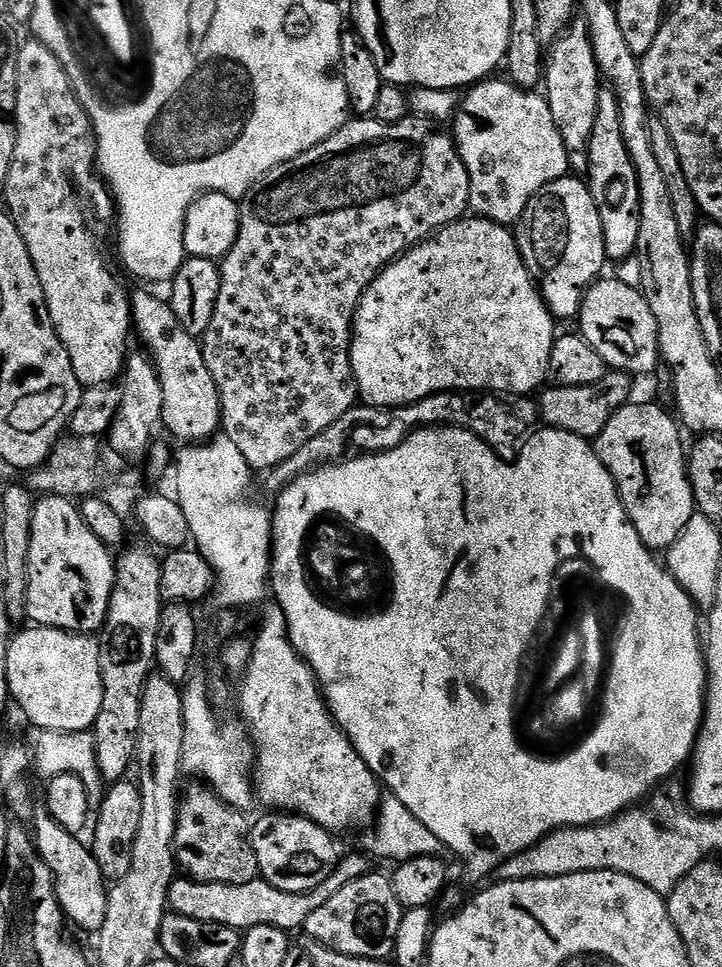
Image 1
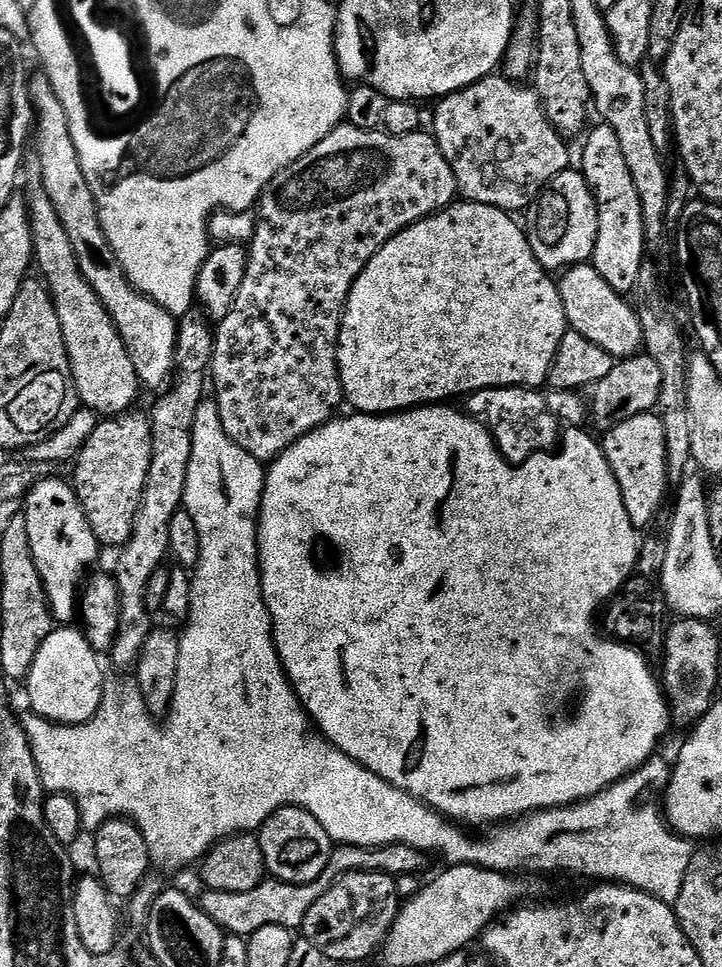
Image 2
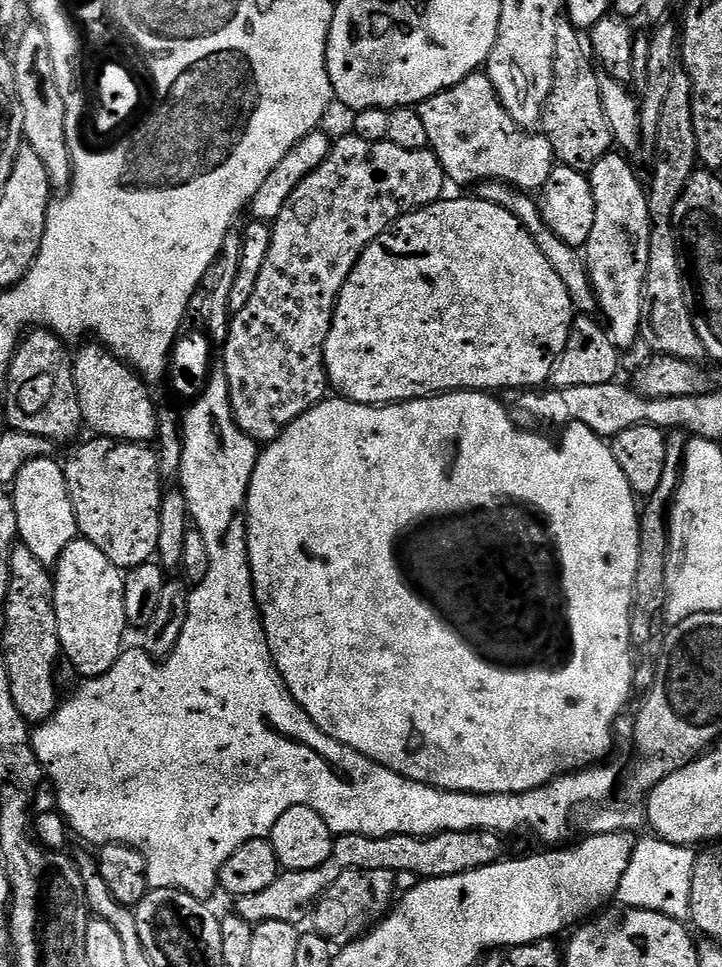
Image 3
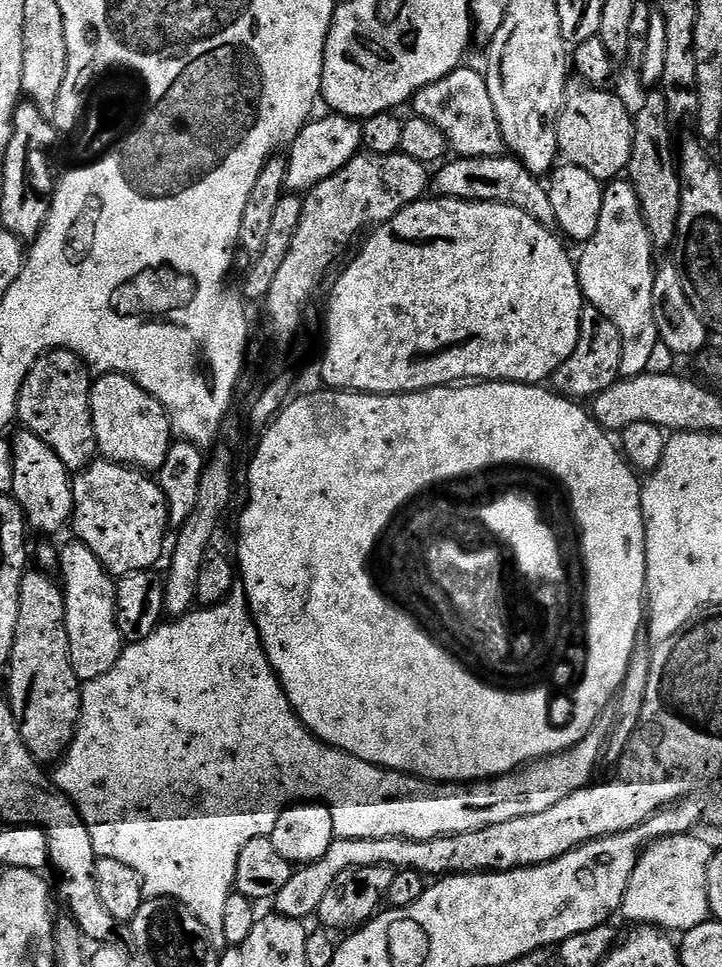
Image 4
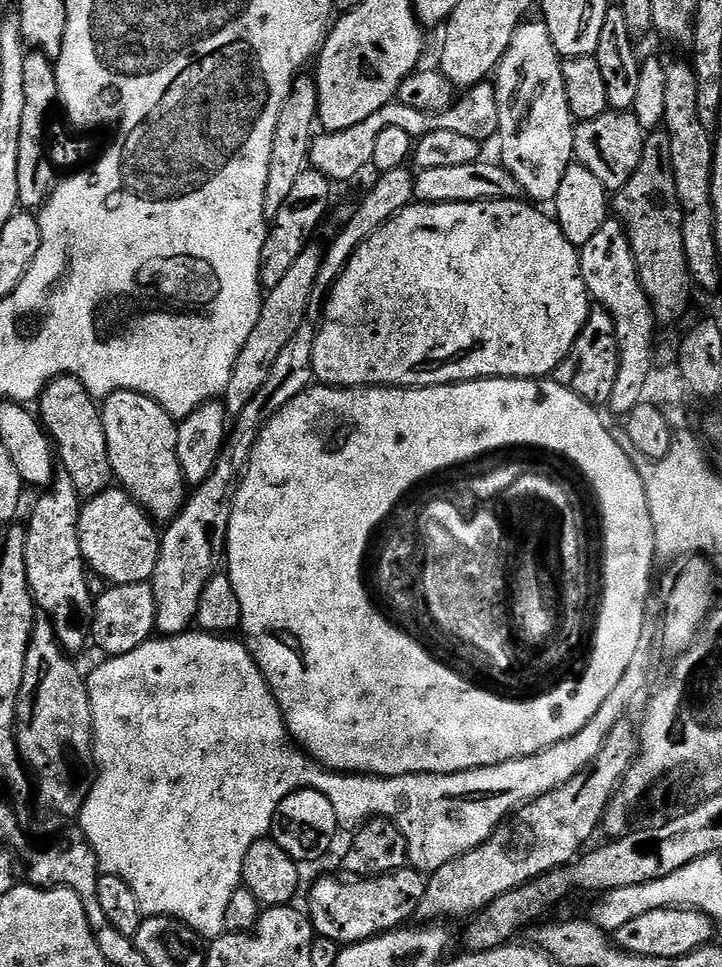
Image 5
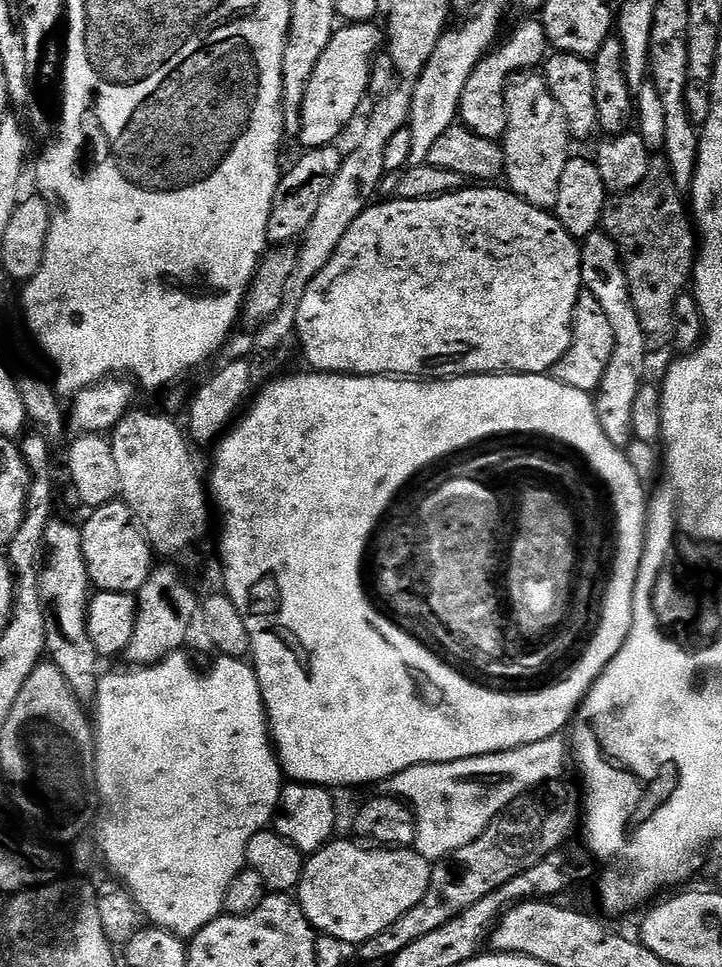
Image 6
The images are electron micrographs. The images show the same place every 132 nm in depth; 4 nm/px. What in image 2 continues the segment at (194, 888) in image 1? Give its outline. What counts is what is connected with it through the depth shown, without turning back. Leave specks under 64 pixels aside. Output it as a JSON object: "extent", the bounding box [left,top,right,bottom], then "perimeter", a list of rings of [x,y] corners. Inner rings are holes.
{"extent":[198,844,426,937],"perimeter":[[[341,844],[333,847],[332,857],[326,870],[322,870],[322,874],[318,874],[314,882],[287,884],[284,880],[265,878],[261,884],[254,886],[254,890],[205,891],[203,893],[205,896],[199,897],[198,903],[200,909],[218,927],[234,936],[250,937],[254,934],[254,930],[262,930],[262,926],[286,926],[293,930],[300,930],[304,926],[306,910],[310,910],[310,906],[314,906],[314,902],[318,902],[318,898],[322,898],[326,890],[333,888],[341,876],[348,876],[351,872],[385,872],[386,875],[395,877],[402,874],[415,876],[423,873],[424,860],[426,860],[425,853],[405,844],[388,844],[385,848],[363,848],[353,844]]]}

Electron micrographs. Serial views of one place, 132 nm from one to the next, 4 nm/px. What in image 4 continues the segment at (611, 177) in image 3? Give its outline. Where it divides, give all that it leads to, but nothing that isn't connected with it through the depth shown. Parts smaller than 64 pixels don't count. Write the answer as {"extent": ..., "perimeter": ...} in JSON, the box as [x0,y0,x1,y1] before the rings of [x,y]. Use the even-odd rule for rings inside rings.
{"extent":[575,178,661,377],"perimeter":[[[617,178],[604,184],[602,214],[594,238],[583,245],[580,260],[575,261],[580,293],[591,307],[602,310],[622,338],[621,377],[642,376],[653,367],[656,348],[661,347],[658,322],[654,322],[654,278],[657,265],[652,264],[654,249],[642,210],[627,179]]]}

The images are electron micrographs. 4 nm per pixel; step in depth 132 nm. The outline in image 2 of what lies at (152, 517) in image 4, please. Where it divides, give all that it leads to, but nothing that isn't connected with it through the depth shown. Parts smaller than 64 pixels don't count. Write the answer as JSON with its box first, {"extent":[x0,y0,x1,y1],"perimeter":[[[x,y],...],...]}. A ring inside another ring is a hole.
{"extent":[70,410,152,550],"perimeter":[[[129,410],[101,419],[96,425],[94,434],[90,434],[86,446],[76,455],[74,467],[76,473],[70,476],[76,489],[76,497],[80,499],[82,510],[94,530],[97,542],[102,546],[108,544],[113,550],[119,549],[130,538],[134,530],[134,518],[140,509],[142,494],[146,490],[146,478],[150,474],[150,458],[152,457],[152,421],[149,413]]]}

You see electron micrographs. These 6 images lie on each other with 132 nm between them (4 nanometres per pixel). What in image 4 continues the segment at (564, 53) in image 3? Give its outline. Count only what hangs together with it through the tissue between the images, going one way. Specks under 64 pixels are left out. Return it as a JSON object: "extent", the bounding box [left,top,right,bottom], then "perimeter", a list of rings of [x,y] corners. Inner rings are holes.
{"extent":[556,82,633,182],"perimeter":[[[572,82],[564,96],[564,105],[556,123],[560,156],[572,165],[593,174],[601,182],[617,179],[626,169],[633,149],[633,113],[612,93]]]}

